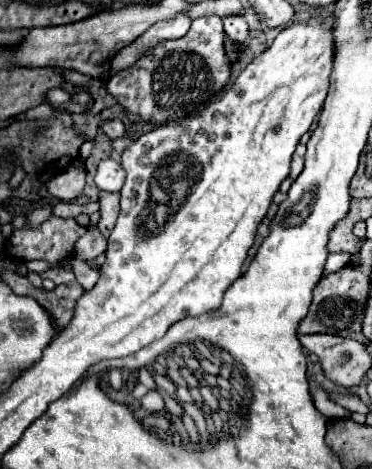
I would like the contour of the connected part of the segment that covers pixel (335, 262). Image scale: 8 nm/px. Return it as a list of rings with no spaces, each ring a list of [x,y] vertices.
[[[331,253],[331,255],[327,257],[327,265],[325,265],[325,275],[327,275],[327,273],[333,273],[335,269],[341,269],[343,265],[347,265],[347,263],[351,261],[351,257],[353,257],[353,253],[351,253],[351,255],[347,255],[347,257]]]

